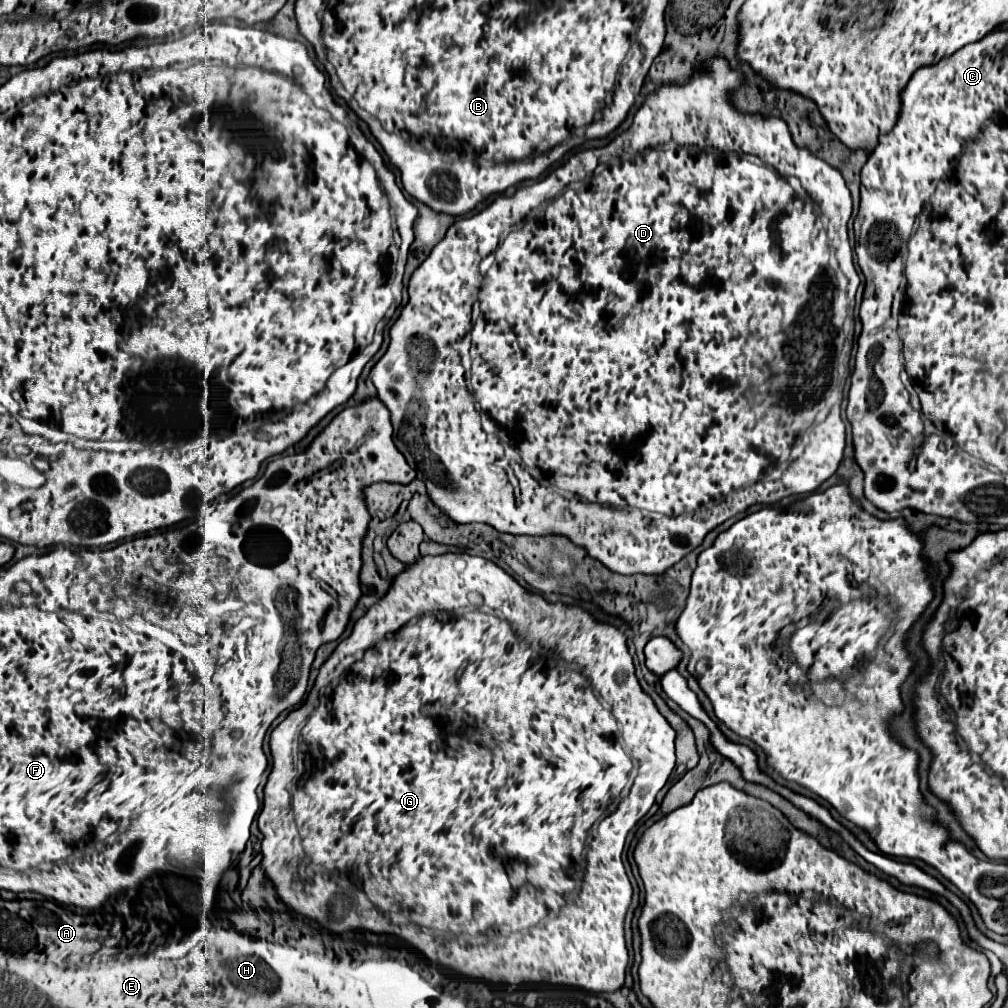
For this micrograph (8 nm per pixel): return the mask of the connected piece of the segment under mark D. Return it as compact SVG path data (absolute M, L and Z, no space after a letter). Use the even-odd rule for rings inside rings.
M714 55L714 57L708 57L708 59L704 59L704 61L702 61L702 63L698 63L698 65L696 65L696 69L694 69L694 71L692 71L692 75L690 75L690 79L688 79L688 81L686 81L686 83L684 83L684 85L680 85L680 83L664 83L664 85L660 85L660 87L656 87L656 89L654 89L654 91L652 91L652 93L650 93L650 95L648 95L648 97L646 97L646 101L644 101L644 105L642 105L642 107L640 107L640 109L638 109L638 113L636 113L636 115L634 115L634 121L632 121L632 125L630 125L630 129L628 129L628 131L624 131L624 133L620 133L620 135L616 135L616 137L614 137L614 139L612 139L612 143L608 143L608 145L606 145L606 147L600 147L600 149L586 149L586 151L580 151L580 153L576 153L576 155L572 155L572 157L570 157L570 159L568 159L568 163L564 163L564 165L560 165L560 167L558 167L558 169L554 169L554 171L550 171L550 173L548 173L548 177L544 177L544 179L542 179L542 181L538 181L538 183L532 183L532 185L524 185L524 187L520 187L520 189L518 189L518 191L516 191L516 193L514 193L514 195L512 195L512 197L506 197L506 195L500 195L500 197L496 197L496 199L494 199L494 201L492 201L492 203L490 203L490 205L488 205L488 207L486 207L486 209L484 209L484 211L480 211L480 213L478 213L478 215L474 215L474 217L466 217L466 219L460 219L460 221L456 221L456 223L452 223L452 225L450 225L450 229L448 229L448 233L446 233L446 237L444 237L444 239L442 239L442 241L440 241L440 243L438 243L438 245L436 245L436 247L434 247L434 249L432 249L432 253L430 253L430 255L428 255L428 259L426 259L426 261L424 261L424 263L422 263L422 265L420 265L420 267L418 267L418 269L416 269L416 271L414 271L414 273L412 273L412 277L410 277L410 285L408 285L408 293L410 293L410 301L408 301L408 303L406 303L406 307L404 307L404 309L402 309L402 313L400 313L400 317L398 317L398 319L396 319L396 323L394 323L394 325L392 325L392 329L390 329L390 339L392 339L392 341L390 341L390 347L388 347L388 351L386 351L386 353L384 353L384 355L382 355L382 359L380 359L380 361L378 361L378 363L376 363L376 365L374 365L374 367L372 367L372 371L370 371L370 379L372 379L372 383L374 383L374 387L376 387L376 389L378 389L378 397L380 397L380 399L382 399L382 401L384 401L384 405L386 405L386 407L388 407L388 409L390 409L390 413L392 413L392 425L394 425L394 443L396 443L396 447L398 447L398 451L400 451L400 453L402 453L402 455L404 455L404 457L406 457L406 459L408 459L408 463L410 463L410 465L412 465L412 467L416 467L416 473L418 473L418 477L420 477L420 479L422 479L422 481L424 481L424 483L426 483L426 489L428 489L428 495L430 495L430 499L432 499L432 503L434 503L434 505L436 505L436 507L438 507L438 509L440 509L440 511L444 511L444 513L446 513L446 515L448 515L448 517L450 517L450 519L452 519L452 521L456 521L456 523L488 523L488 525L492 525L492 527L494 527L494 529L496 529L496 531L500 531L500 533L512 533L512 535L548 535L548 533L560 533L560 535L566 535L566 537L570 537L570 539L572 539L572 543L576 543L576 545L582 545L582 547L586 547L586 549L588 549L588 553L590 553L590 555L592 555L592 557L594 557L594 559L598 559L598 561L600 561L600 563L604 563L604 565L606 565L606 567L608 567L608 569L610 569L610 571L614 571L614 573L620 573L620 575L636 575L636 573L652 573L652 575L660 575L660 573L664 573L664 571L666 571L666 569L668 569L668 567L672 567L672 565L674 565L674 563L678 563L678 561L680 561L680 559L682 559L682 557L684 557L684 555L688 555L688 553L690 553L690 551L692 551L692 549L696 549L696 547L698 547L698 545L700 545L700 543L702 543L702 539L704 539L704 537L706 537L706 533L708 533L708 531L712 531L712 529L714 529L714 527L718 527L718 525L720 525L720 523L724 523L724 521L726 521L726 519L730 519L730 517L734 517L734 515L738 515L738 513L742 513L742 511L746 511L746 507L750 507L750 505L754 505L754 504L757 504L757 503L759 503L759 504L767 504L767 505L771 505L771 504L775 504L775 503L776 503L776 501L780 501L780 499L782 499L782 497L788 497L788 495L794 495L794 493L812 493L812 492L814 492L814 491L816 491L816 489L818 489L818 487L820 487L820 485L822 485L822 483L824 483L824 481L826 481L826 479L828 479L828 477L832 477L832 475L834 475L834 473L836 473L836 469L838 469L838 465L840 465L840 461L842 461L842 453L844 453L844 421L843 421L843 420L842 420L842 417L841 417L841 403L842 403L842 397L843 397L843 396L842 396L842 390L841 390L841 388L840 388L840 391L839 391L839 392L838 392L838 390L839 390L839 388L838 388L838 389L837 389L837 390L834 390L834 388L830 388L830 387L842 387L842 381L840 381L840 373L838 373L838 365L836 365L836 359L838 359L838 355L840 355L840 349L842 349L842 347L844 347L844 343L846 343L846 341L844 341L844 339L846 339L846 335L844 335L844 329L842 329L842 325L844 325L844 317L846 317L846 315L848 315L848 305L846 305L846 309L844 309L844 299L849 299L849 302L850 302L850 306L851 306L851 307L854 307L854 304L855 304L855 295L856 295L856 289L858 289L858 283L860 283L860 277L858 277L858 273L856 273L856 269L854 269L854 257L852 257L852 247L850 247L850 243L848 243L848 227L846 227L846 225L848 225L848 219L850 219L850 215L852 215L852 199L850 199L850 191L848 191L848 187L846 187L846 181L844 181L844 177L842 177L842 173L840 173L840 171L838 171L838 169L836 169L836 167L832 167L832 165L828 165L828 163L826 163L826 161L822 161L822 159L820 159L820 157L816 157L816 155L812 155L812 151L810 151L810 149L804 149L804 147L798 147L798 145L794 145L794 141L792 141L792 135L790 135L790 131L788 131L788 125L786 125L786 123L784 123L784 119L778 119L778 117L766 117L766 115L760 115L760 113L744 113L744 111L740 111L740 109L738 109L738 107L736 107L736 105L734 105L734 103L732 103L732 95L734 95L734 93L736 93L736 91L738 91L738 89L740 89L740 87L742 87L742 85L744 85L744 81L746 81L746 79L744 79L744 73L740 73L740 71L736 71L736 69L730 69L730 63L728 63L728 59L726 59L726 57L724 57L724 55ZM498 247L502 247L502 251L504 251L504 265L506 265L506 275L504 275L504 271L500 271L500 291L498 291L498 293L500 293L500 295L498 295L498 301L490 301L490 299L488 299L488 301L482 301L482 303L486 303L486 305L480 305L480 304L479 304L479 302L478 302L478 301L476 301L476 299L478 299L478 297L480 297L480 283L482 283L482 276L483 276L483 277L484 277L484 275L488 275L488 279L492 279L492 275L496 275L496 267L500 267L500 249L498 249ZM490 253L491 253L491 254L493 254L493 255L494 255L494 258L495 258L495 261L494 261L494 265L481 265L481 263L480 263L480 261L482 261L482 259L484 259L484 257L486 257L486 255L490 255ZM472 315L473 315L473 317L478 317L478 316L479 316L479 315L480 315L480 317L478 317L478 321L474 321L474 327L472 327L472 391L474 391L474 395L476 395L476 397L478 397L478 399L475 399L475 397L474 397L474 395L472 395L472 393L470 393L470 391L468 391L468 389L466 389L466 381L464 381L464 368L465 368L465 370L466 370L466 371L465 371L465 377L466 377L466 379L467 379L467 381L469 381L469 380L470 380L470 376L471 376L471 374L470 374L470 369L471 369L471 358L470 358L470 356L469 356L469 351L470 351L470 348L471 348L471 336L470 336L470 334L467 334L467 335L466 335L466 333L468 333L468 331L470 331L470 325L472 325ZM554 487L558 487L558 489L566 489L566 491L570 491L570 493L574 493L574 495L578 495L578 497L582 497L582 499L586 499L586 501L582 501L582 499L578 499L578 497L574 497L574 499L566 499L566 497L564 497L564 495L560 495L560 493L558 493L558 491L554 491Z

